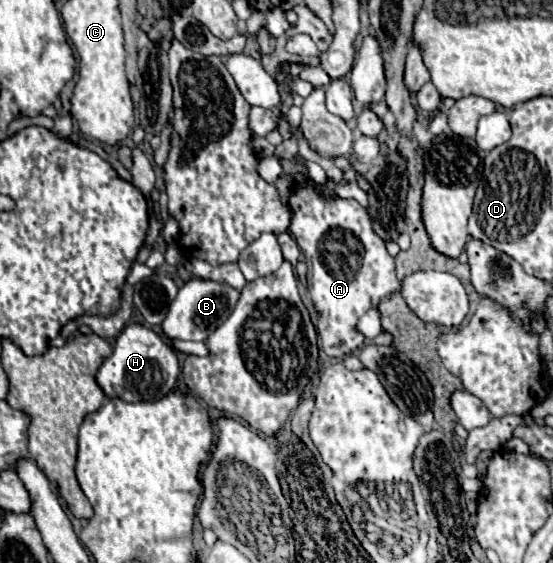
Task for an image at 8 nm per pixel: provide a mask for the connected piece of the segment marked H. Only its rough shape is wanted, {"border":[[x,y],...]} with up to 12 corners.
{"border":[[128,325],[96,383],[108,399],[154,403],[180,375],[176,351]]}

